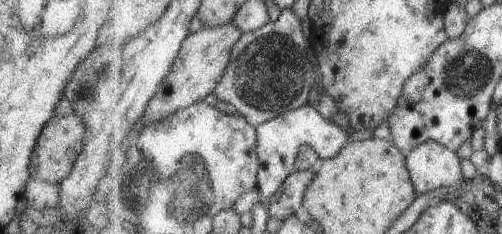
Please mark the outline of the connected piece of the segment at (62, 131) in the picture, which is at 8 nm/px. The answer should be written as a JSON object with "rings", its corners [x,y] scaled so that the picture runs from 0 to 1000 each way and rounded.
{"rings":[[[108,491],[78,564],[76,598],[64,637],[60,662],[60,761],[98,782],[118,786],[118,778],[135,752],[143,718],[149,667],[163,632],[165,521],[157,496],[143,491]]]}

